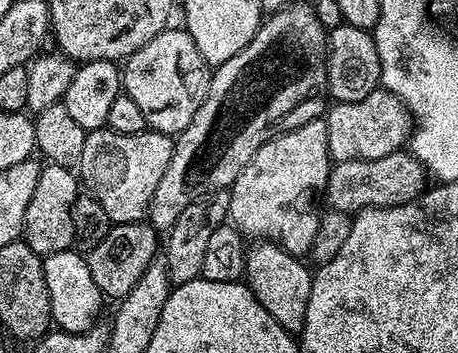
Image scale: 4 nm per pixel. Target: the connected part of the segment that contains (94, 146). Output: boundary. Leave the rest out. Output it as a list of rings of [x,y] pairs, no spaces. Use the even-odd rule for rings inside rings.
[[[107,126],[101,127],[99,131],[87,131],[80,164],[81,186],[94,195],[100,205],[104,205],[104,213],[108,213],[111,224],[141,223],[147,218],[150,202],[160,185],[160,177],[164,177],[168,169],[168,161],[172,161],[173,152],[174,139],[163,131],[147,129],[135,135],[121,135]]]

